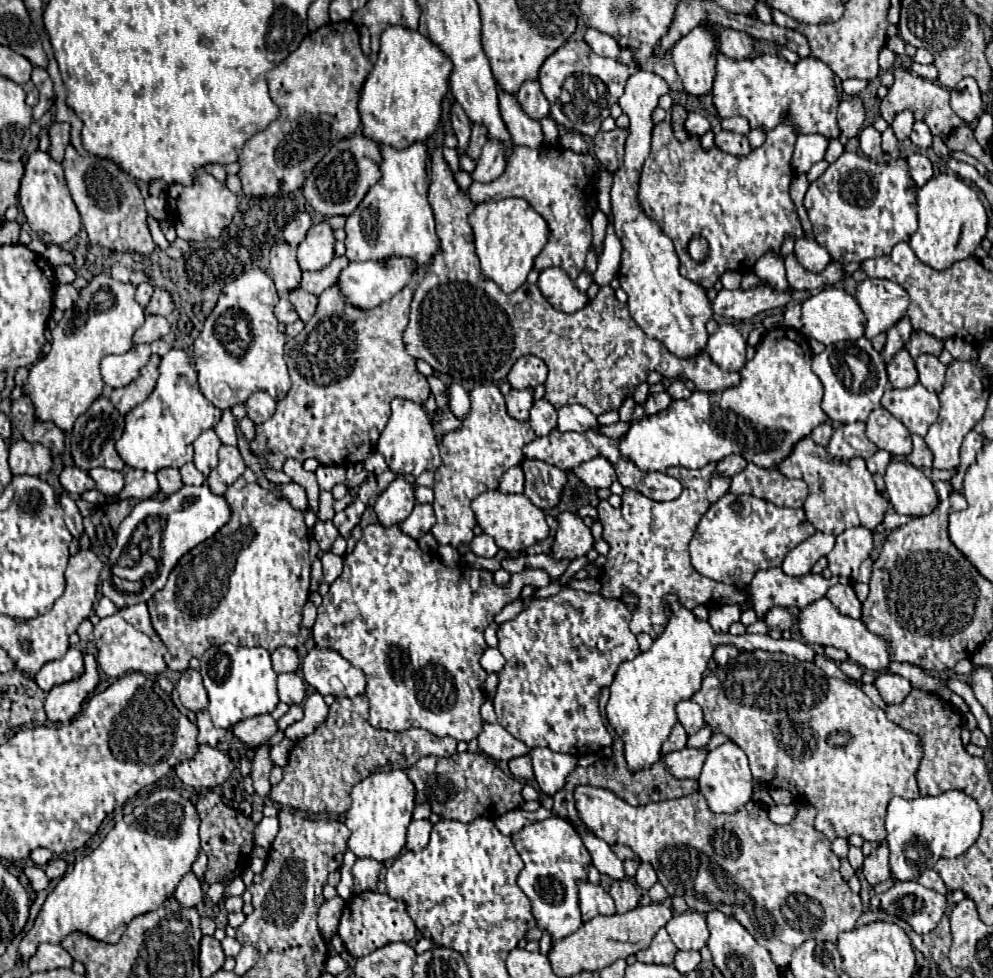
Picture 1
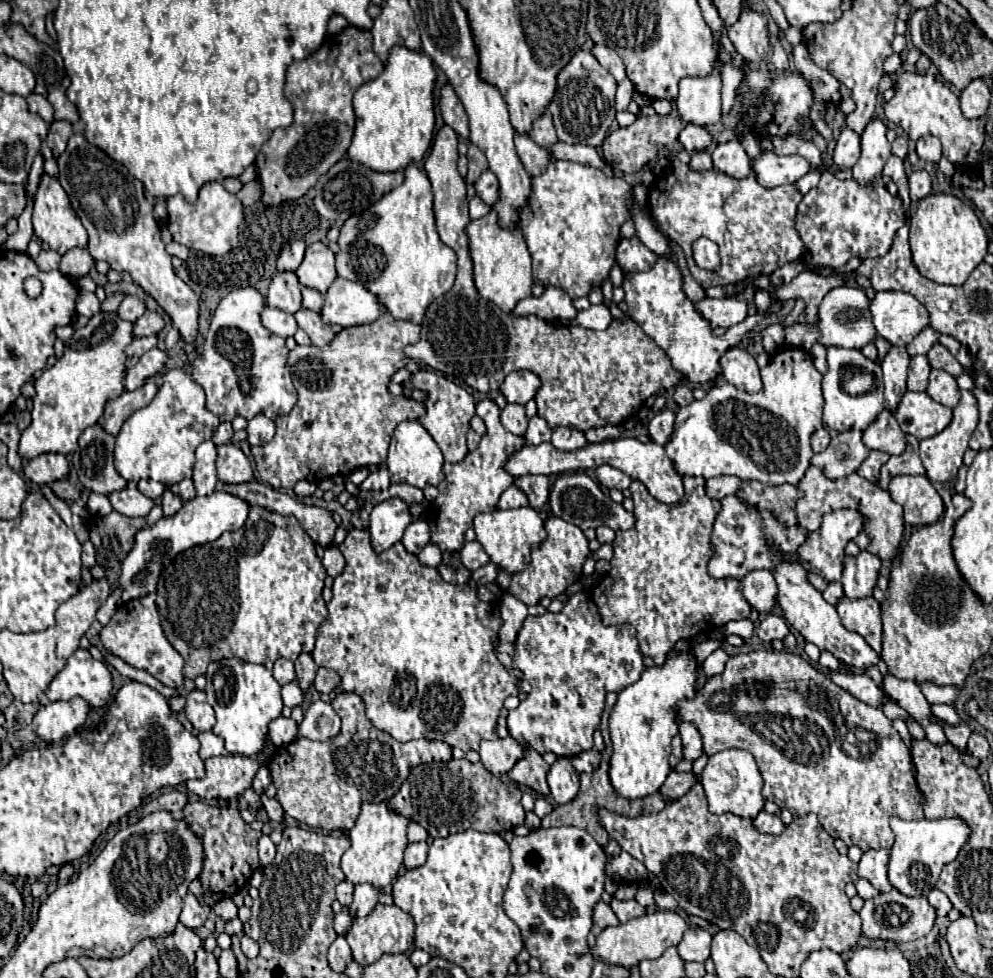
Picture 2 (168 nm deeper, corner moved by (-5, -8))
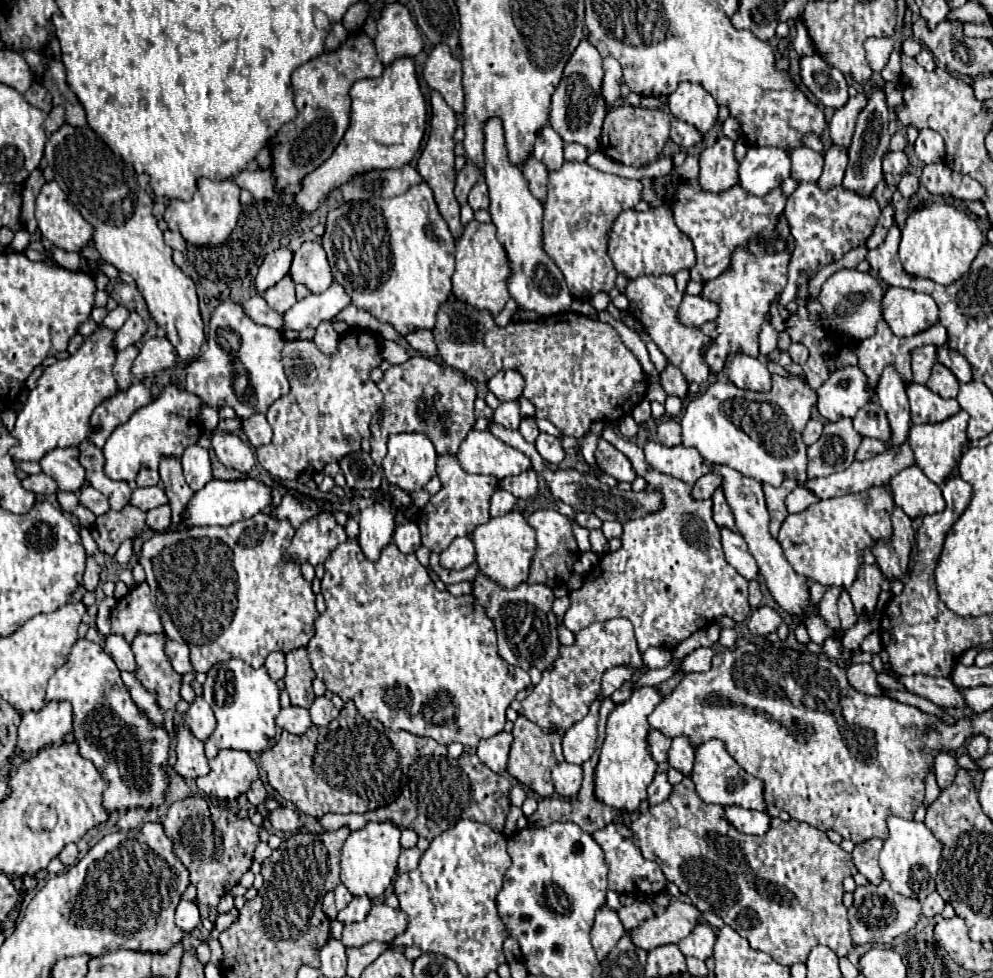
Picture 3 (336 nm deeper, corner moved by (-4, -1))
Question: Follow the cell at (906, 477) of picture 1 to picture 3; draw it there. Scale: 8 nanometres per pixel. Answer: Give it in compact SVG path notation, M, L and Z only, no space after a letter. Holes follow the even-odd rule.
M912 465L890 479L890 489L896 505L910 517L918 519L944 511L946 501L936 483L932 483L920 467Z

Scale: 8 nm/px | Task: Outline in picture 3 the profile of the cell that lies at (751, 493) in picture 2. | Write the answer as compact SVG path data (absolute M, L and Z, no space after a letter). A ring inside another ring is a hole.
M786 479L780 487L772 487L772 485L764 483L764 495L766 495L768 513L770 513L770 535L772 535L772 537L778 535L778 529L780 529L782 521L784 521L786 515L788 515L786 505L784 505L784 499L786 499L786 495L788 495L796 485L798 485L798 483L796 483L796 481L790 481L790 479Z

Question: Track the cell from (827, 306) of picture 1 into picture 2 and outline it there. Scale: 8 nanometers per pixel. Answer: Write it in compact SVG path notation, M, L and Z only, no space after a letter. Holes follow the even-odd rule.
M843 284L829 290L829 294L819 304L819 314L815 324L795 323L785 328L785 342L805 352L809 352L815 343L823 344L825 348L829 346L863 348L869 342L873 342L873 338L875 338L875 326L869 314L869 298L861 288L851 284Z

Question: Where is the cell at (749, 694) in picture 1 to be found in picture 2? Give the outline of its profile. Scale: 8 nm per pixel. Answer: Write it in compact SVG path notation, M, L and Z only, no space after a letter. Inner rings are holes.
M755 650L755 652L747 652L747 654L739 654L739 656L731 656L727 660L727 666L723 670L723 674L711 676L707 680L707 684L697 690L693 700L681 700L677 704L677 714L681 720L693 722L697 726L697 730L701 732L703 738L703 752L707 756L713 756L717 752L721 752L723 748L743 748L747 752L753 754L759 772L763 776L763 798L771 800L775 804L779 804L781 808L789 808L795 816L805 816L809 812L815 812L819 816L821 826L827 830L829 836L833 838L841 838L847 846L855 844L859 846L863 852L867 850L881 850L881 848L891 848L893 846L893 830L889 828L889 818L893 814L905 818L905 820L921 820L923 818L923 806L921 806L921 794L917 788L917 782L913 778L913 766L911 766L911 754L905 746L905 742L901 740L901 736L893 730L891 720L875 706L869 706L861 700L857 700L855 696L851 696L849 692L845 692L843 688L839 688L837 684L833 684L829 678L825 678L821 674L821 670L817 670L811 662L807 662L801 656L795 656L791 652L767 652L767 650Z

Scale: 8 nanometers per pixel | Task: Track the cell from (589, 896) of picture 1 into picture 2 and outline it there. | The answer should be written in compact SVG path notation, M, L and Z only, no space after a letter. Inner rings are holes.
M599 900L599 902L595 904L595 908L593 908L593 928L591 928L591 936L589 936L589 946L595 944L595 936L597 936L603 928L615 926L615 924L619 924L619 920L617 920L617 916L613 914L611 906L605 904L603 900Z

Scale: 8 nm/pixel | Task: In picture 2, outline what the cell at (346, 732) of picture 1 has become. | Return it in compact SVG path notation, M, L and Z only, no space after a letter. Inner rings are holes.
M337 692L331 704L343 722L335 738L325 744L307 738L295 740L267 762L277 786L277 800L285 814L297 822L323 830L349 830L359 816L361 804L393 798L411 768L433 760L451 760L451 748L445 742L425 738L411 742L385 740L385 734L365 716L365 702L359 694Z

